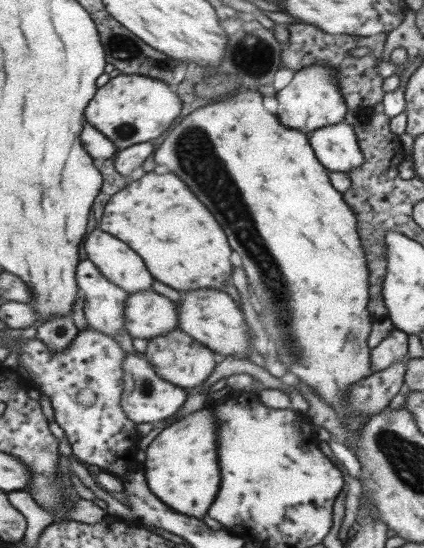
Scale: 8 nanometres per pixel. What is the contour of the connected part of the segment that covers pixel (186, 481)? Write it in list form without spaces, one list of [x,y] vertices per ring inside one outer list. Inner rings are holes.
[[[200,408],[173,422],[145,449],[144,476],[150,491],[176,512],[202,519],[220,491],[217,418],[211,408]]]

